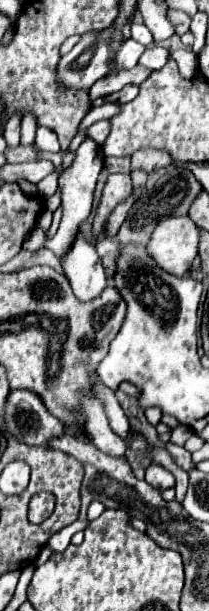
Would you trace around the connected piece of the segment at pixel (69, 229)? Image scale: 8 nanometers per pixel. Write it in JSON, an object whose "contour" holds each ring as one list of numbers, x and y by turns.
{"contour":[[86,139,78,147,78,151,76,151,76,159,74,159,72,167,66,169,64,173,60,173,60,189,62,189,62,209,64,209,64,215,62,215,58,233,50,241,43,242,41,227,36,225,24,241,22,246,23,250,34,252,41,248,48,248,56,253,56,257,62,257,68,251,68,247,72,245,72,241,74,241,74,237,78,233,80,223,90,215,90,209,92,209,92,193,94,193,98,175,102,171,102,161,104,161,102,151,98,151,98,149,100,147,92,139]]}

